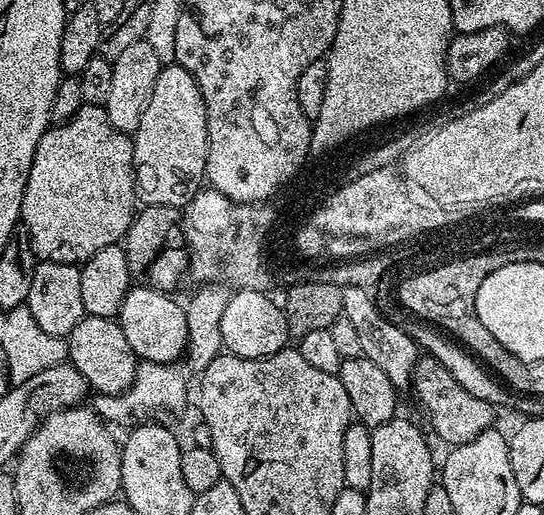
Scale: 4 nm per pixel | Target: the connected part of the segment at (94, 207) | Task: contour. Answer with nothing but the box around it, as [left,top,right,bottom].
[20,104,138,267]

